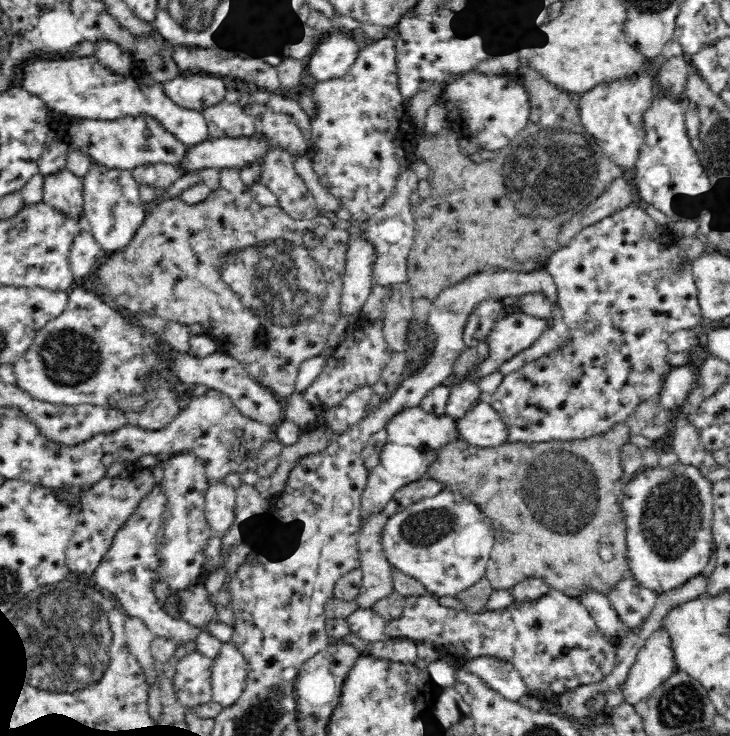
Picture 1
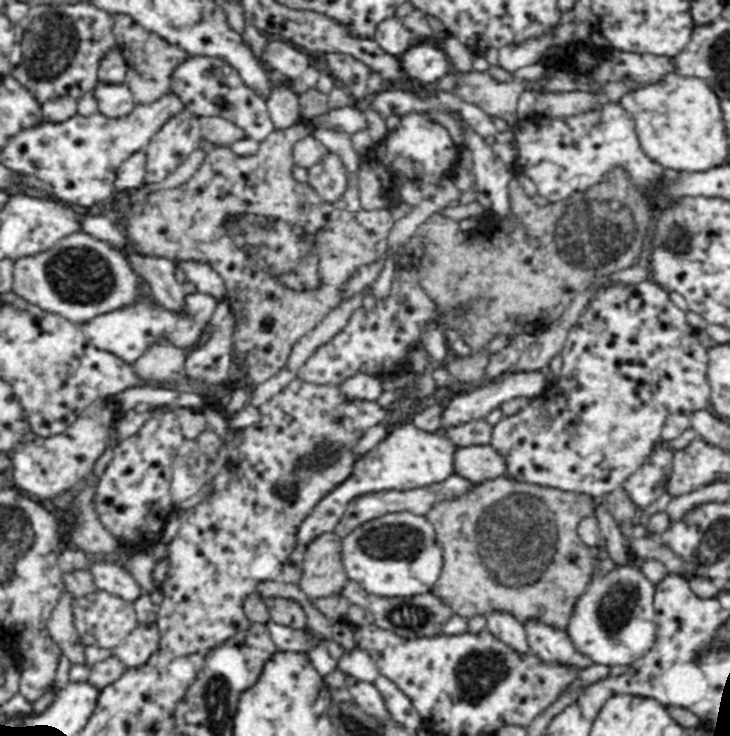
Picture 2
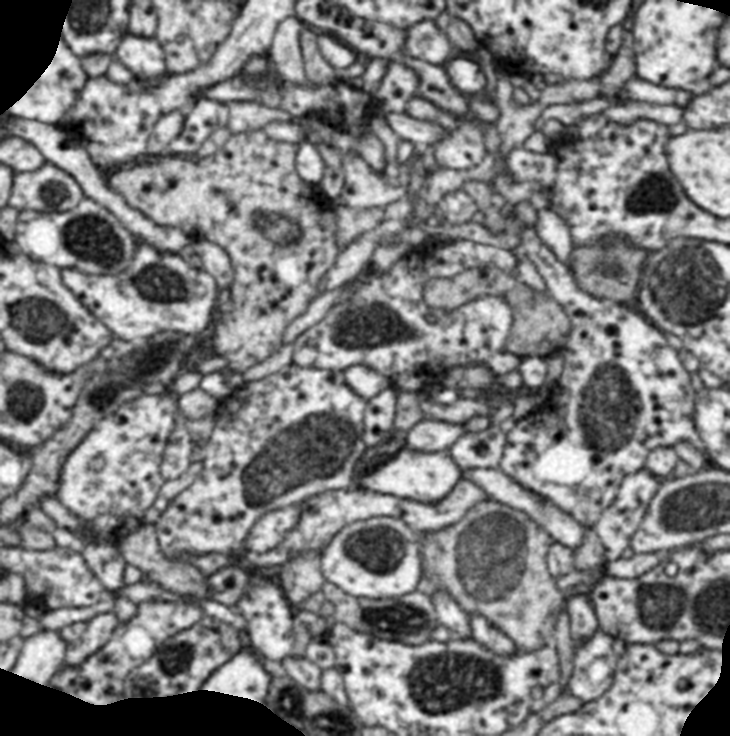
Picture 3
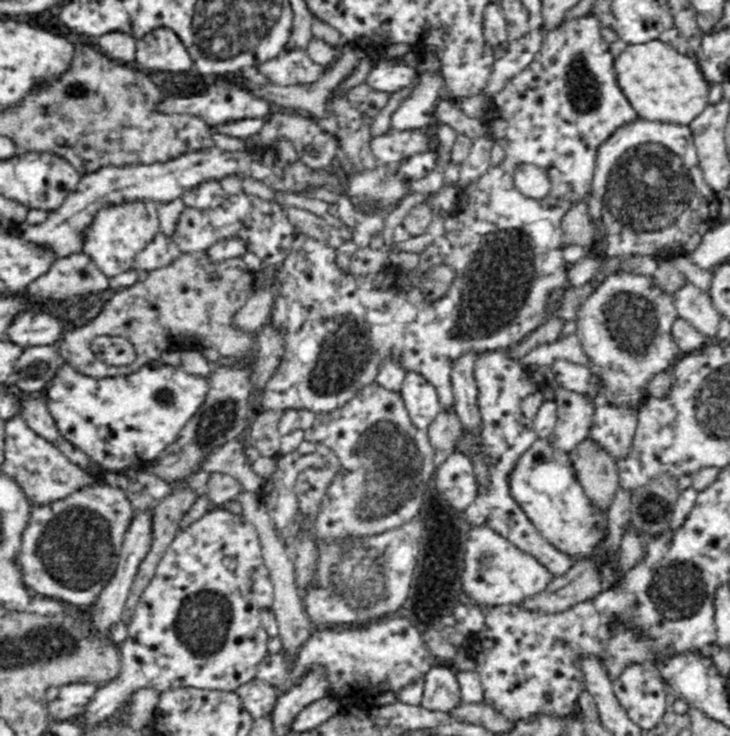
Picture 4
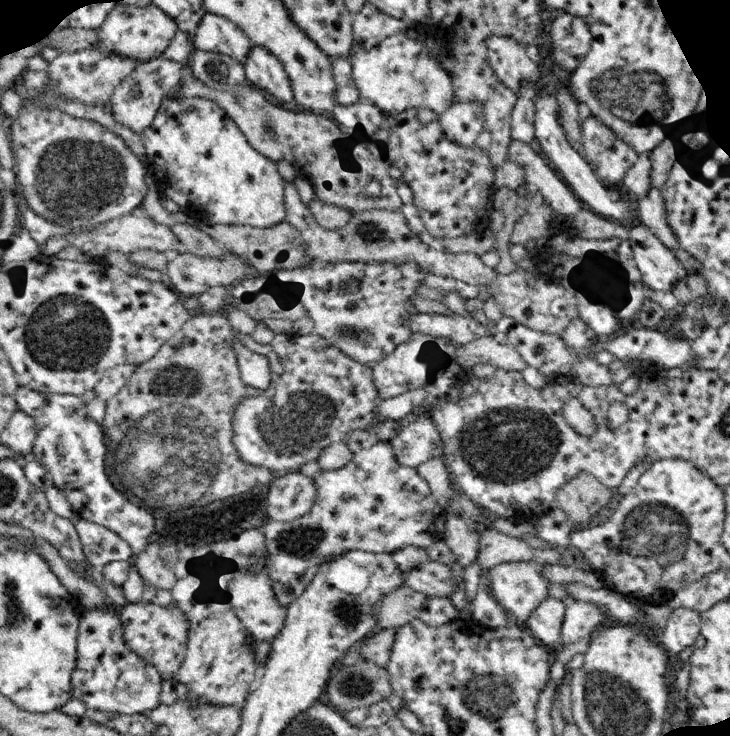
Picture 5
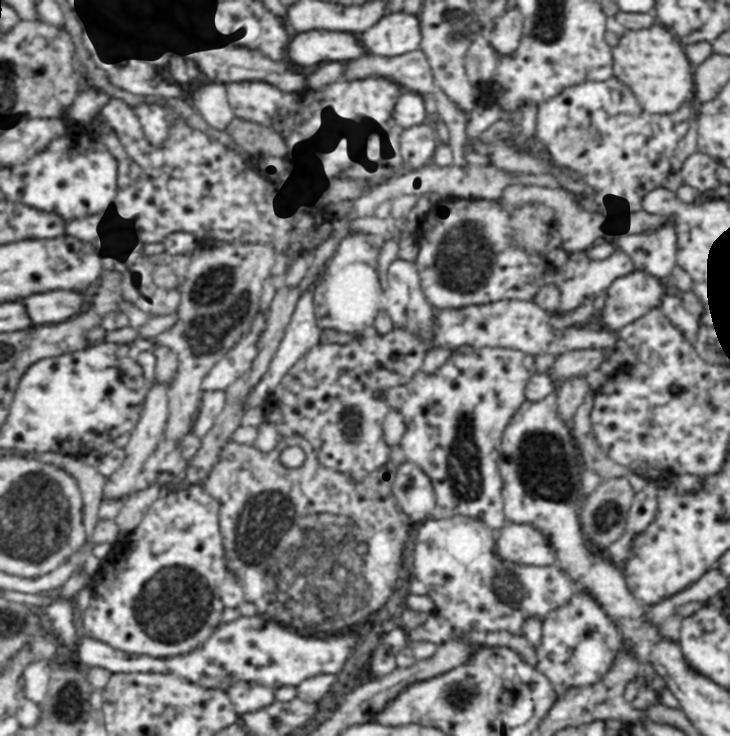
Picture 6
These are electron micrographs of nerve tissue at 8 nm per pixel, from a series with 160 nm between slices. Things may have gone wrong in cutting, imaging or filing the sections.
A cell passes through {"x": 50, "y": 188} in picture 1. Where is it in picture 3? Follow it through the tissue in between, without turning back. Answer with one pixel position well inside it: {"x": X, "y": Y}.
{"x": 144, "y": 57}

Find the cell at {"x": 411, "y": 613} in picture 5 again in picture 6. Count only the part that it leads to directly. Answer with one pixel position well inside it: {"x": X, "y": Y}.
{"x": 573, "y": 393}

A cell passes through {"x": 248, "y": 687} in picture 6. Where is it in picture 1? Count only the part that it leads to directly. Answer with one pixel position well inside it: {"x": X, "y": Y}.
{"x": 128, "y": 571}

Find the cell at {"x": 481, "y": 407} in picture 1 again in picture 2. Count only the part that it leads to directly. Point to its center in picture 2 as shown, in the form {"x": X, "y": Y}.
{"x": 479, "y": 463}

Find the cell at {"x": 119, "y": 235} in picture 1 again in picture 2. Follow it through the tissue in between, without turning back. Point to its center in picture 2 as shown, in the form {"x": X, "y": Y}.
{"x": 174, "y": 142}

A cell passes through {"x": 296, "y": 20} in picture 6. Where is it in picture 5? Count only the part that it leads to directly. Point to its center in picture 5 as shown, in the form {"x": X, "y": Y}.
{"x": 652, "y": 212}

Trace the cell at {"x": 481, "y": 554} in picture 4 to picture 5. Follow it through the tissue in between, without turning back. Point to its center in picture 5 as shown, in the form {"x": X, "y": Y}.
{"x": 258, "y": 610}

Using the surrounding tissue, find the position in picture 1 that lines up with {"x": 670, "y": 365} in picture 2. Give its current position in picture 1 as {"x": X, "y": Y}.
{"x": 657, "y": 281}

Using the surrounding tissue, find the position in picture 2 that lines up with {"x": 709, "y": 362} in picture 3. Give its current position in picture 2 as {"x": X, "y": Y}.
{"x": 705, "y": 317}

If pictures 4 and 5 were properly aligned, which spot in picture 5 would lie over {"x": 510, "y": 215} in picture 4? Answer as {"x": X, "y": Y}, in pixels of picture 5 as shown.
{"x": 572, "y": 427}

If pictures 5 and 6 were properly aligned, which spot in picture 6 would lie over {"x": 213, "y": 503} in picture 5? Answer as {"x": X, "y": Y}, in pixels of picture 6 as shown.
{"x": 389, "y": 545}

